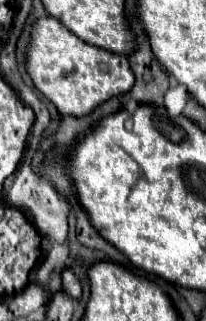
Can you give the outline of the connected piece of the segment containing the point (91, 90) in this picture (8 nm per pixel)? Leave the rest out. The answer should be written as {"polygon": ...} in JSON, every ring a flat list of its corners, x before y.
{"polygon":[[52,16,40,18,32,28,28,72,36,88,58,108,62,116,76,118,88,116,96,106,100,106,112,96,130,92,130,88,136,82,128,56,118,56,80,40]]}

